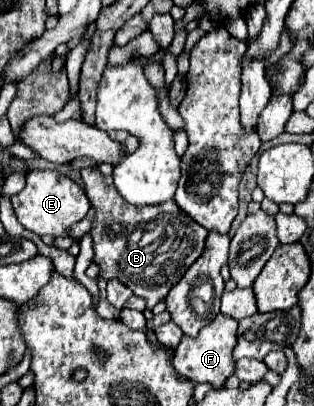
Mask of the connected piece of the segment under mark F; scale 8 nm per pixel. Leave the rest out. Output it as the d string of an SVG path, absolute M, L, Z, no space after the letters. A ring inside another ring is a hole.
M218 314L208 326L204 326L198 334L198 338L182 338L182 342L176 348L174 354L174 368L178 374L192 382L206 382L214 388L222 388L226 380L236 370L236 360L232 358L232 350L236 346L236 320L226 318L224 314Z

